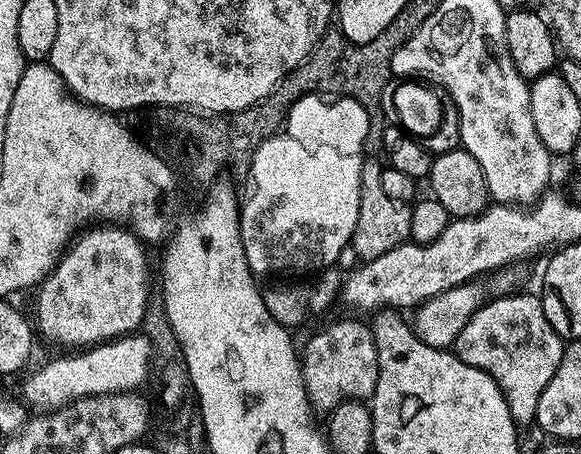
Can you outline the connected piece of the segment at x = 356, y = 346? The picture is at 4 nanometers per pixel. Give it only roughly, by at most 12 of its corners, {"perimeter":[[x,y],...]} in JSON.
{"perimeter":[[336,321],[302,345],[308,404],[371,398],[371,328]]}

